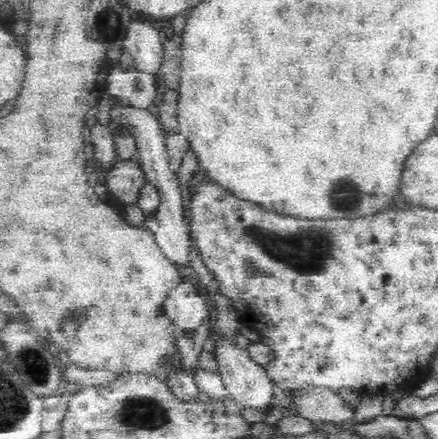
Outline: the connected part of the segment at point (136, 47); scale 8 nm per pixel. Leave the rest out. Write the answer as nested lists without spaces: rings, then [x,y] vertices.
[[[130,20],[120,42],[121,52],[133,56],[134,68],[152,74],[160,68],[162,42],[163,38],[152,23]]]

